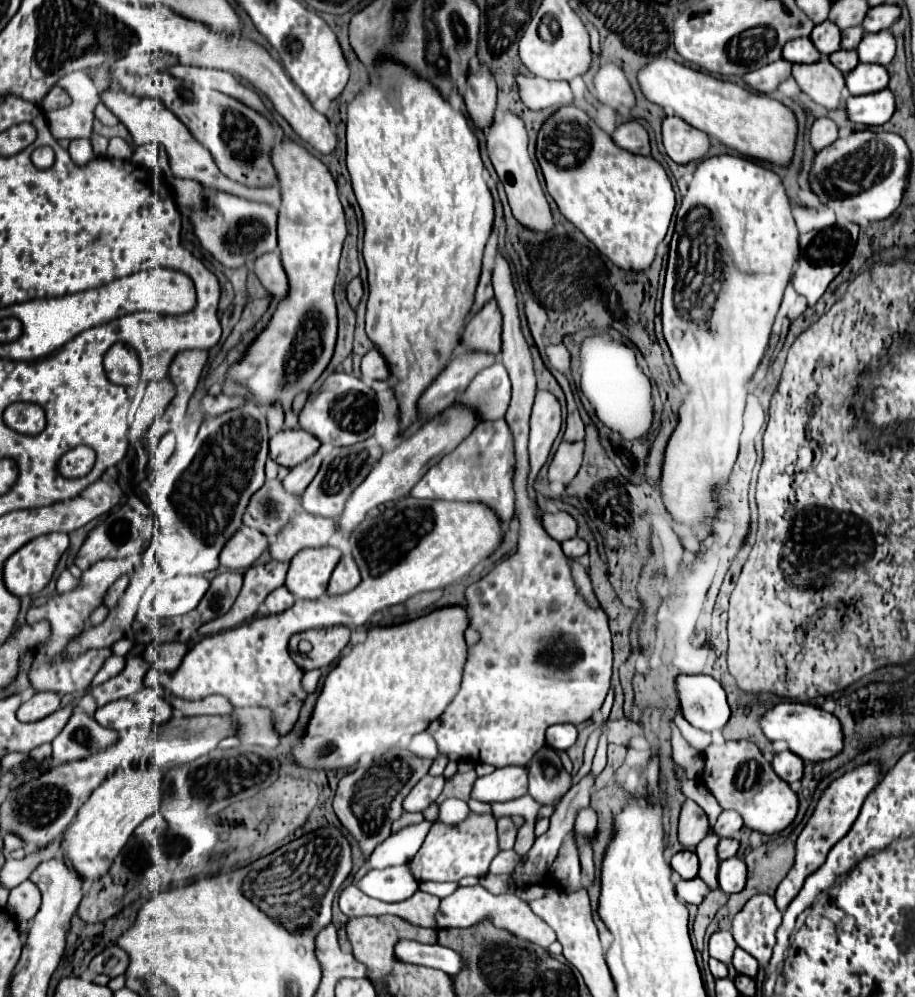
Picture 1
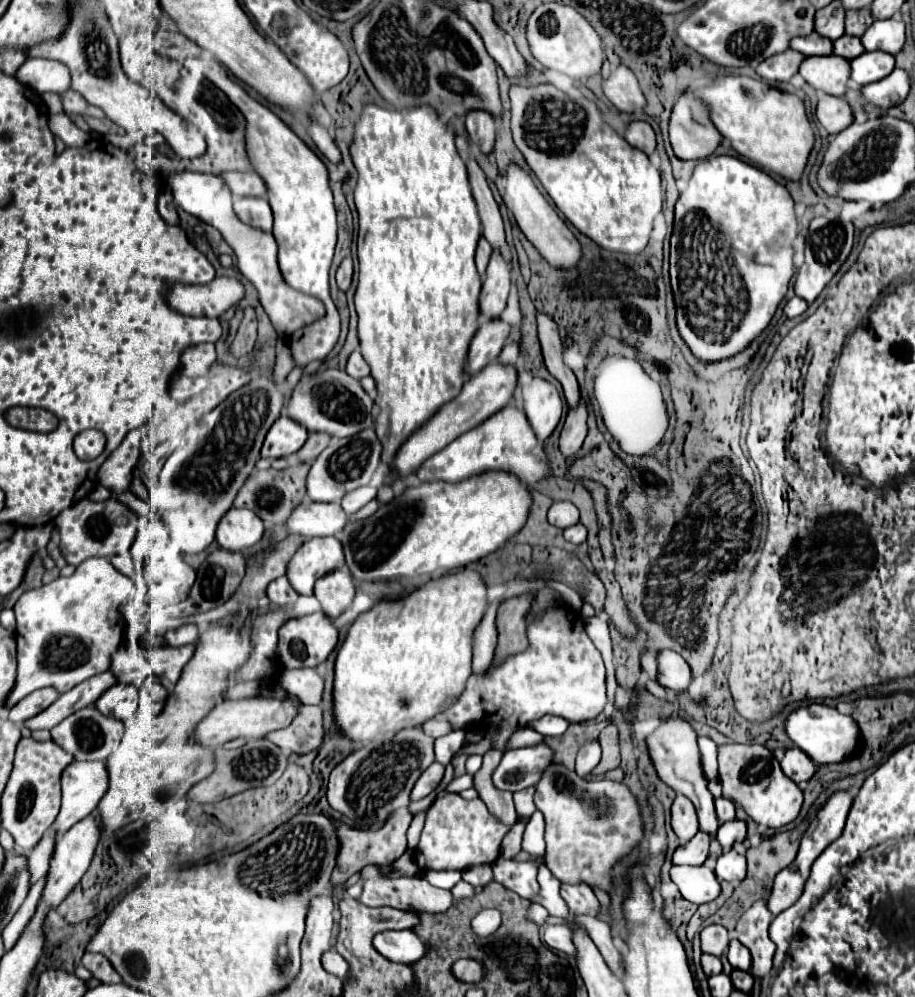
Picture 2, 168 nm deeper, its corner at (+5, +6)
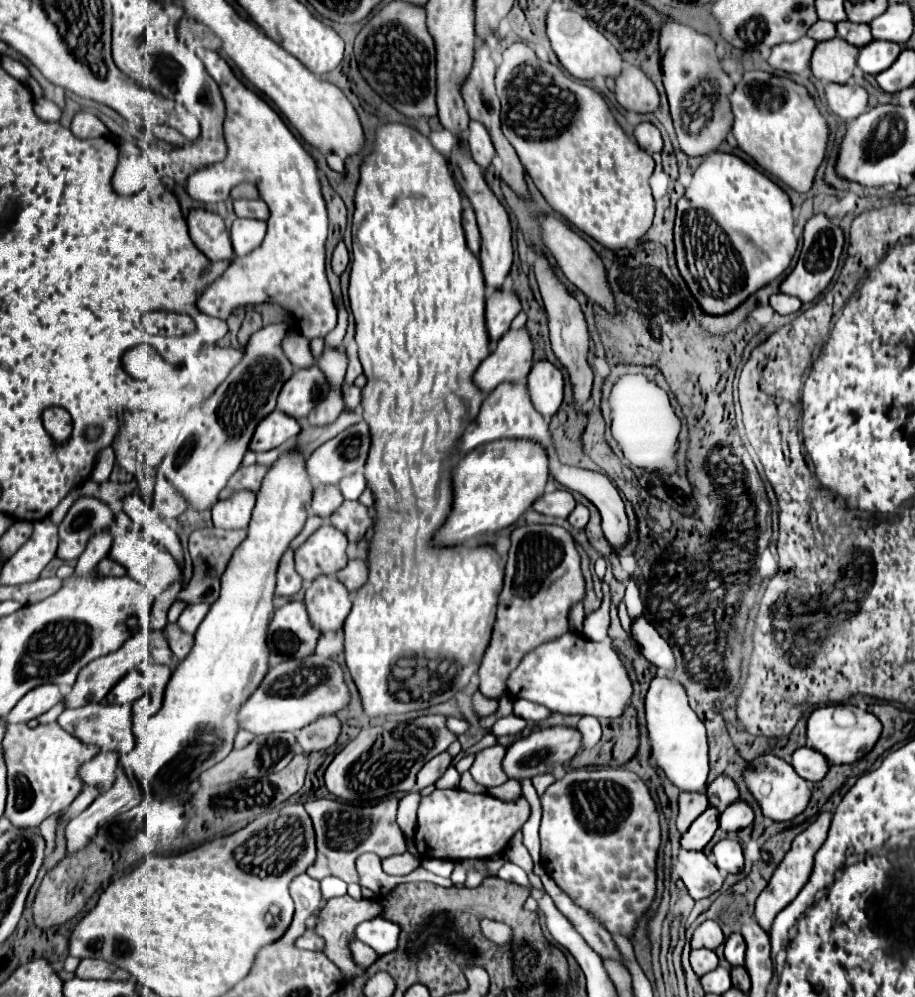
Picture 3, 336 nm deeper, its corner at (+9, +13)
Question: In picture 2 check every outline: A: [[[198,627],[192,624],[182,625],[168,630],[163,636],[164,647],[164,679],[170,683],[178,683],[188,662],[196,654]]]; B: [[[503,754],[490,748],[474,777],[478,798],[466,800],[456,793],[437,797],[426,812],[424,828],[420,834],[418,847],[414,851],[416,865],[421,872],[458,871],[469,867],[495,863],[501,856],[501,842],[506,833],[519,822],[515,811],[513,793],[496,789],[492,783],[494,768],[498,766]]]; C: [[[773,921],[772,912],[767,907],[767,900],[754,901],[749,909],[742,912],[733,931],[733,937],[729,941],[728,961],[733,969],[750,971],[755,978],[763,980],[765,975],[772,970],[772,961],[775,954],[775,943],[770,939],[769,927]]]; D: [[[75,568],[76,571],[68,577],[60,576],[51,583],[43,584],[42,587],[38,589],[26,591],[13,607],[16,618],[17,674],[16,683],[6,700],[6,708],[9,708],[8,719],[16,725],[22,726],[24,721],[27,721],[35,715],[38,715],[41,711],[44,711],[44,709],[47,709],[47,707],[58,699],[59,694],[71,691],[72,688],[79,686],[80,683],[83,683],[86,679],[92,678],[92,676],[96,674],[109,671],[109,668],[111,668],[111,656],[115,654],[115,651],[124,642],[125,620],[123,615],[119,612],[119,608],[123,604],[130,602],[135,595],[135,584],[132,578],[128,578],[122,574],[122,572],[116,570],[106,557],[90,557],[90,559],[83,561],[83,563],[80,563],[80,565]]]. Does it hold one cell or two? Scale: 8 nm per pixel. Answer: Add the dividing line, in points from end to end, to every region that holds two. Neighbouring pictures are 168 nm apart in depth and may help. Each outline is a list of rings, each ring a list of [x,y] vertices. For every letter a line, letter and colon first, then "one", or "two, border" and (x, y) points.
A: two, border (196, 641), (181, 646), (168, 647)
B: two, border (479, 796), (486, 808), (510, 828)
C: two, border (733, 937), (749, 951), (750, 970)
D: two, border (58, 694), (51, 686), (44, 686), (26, 694), (9, 708)

